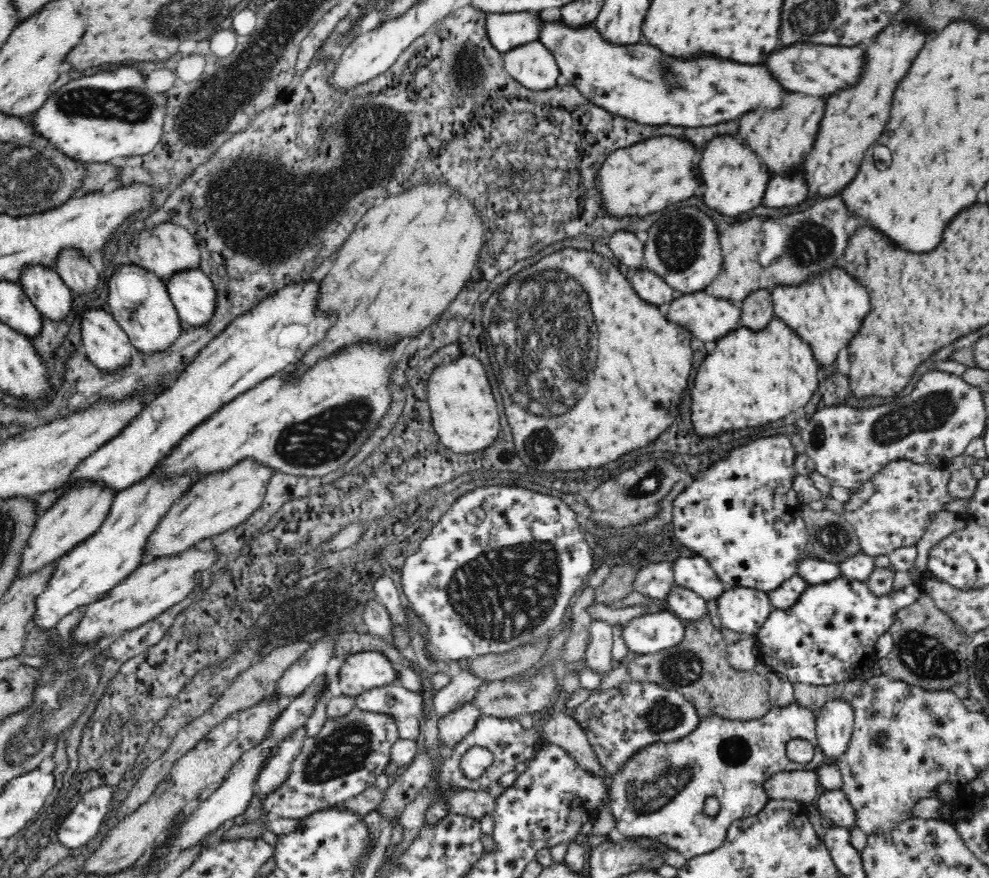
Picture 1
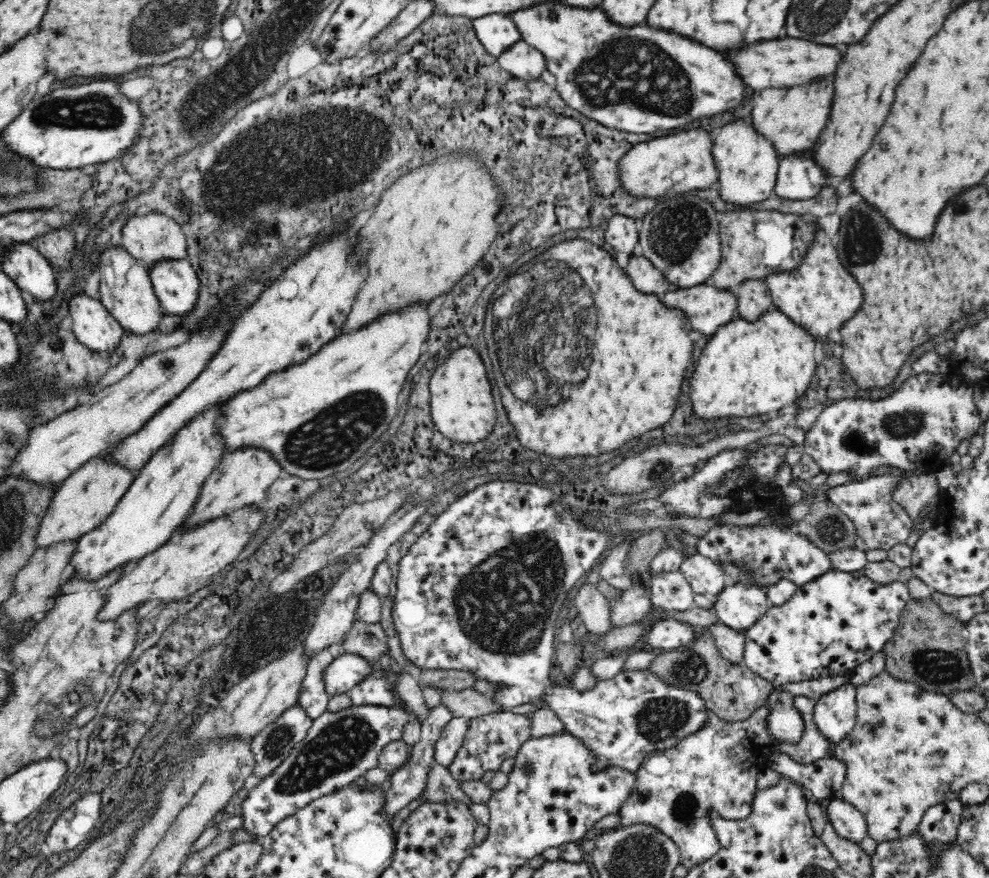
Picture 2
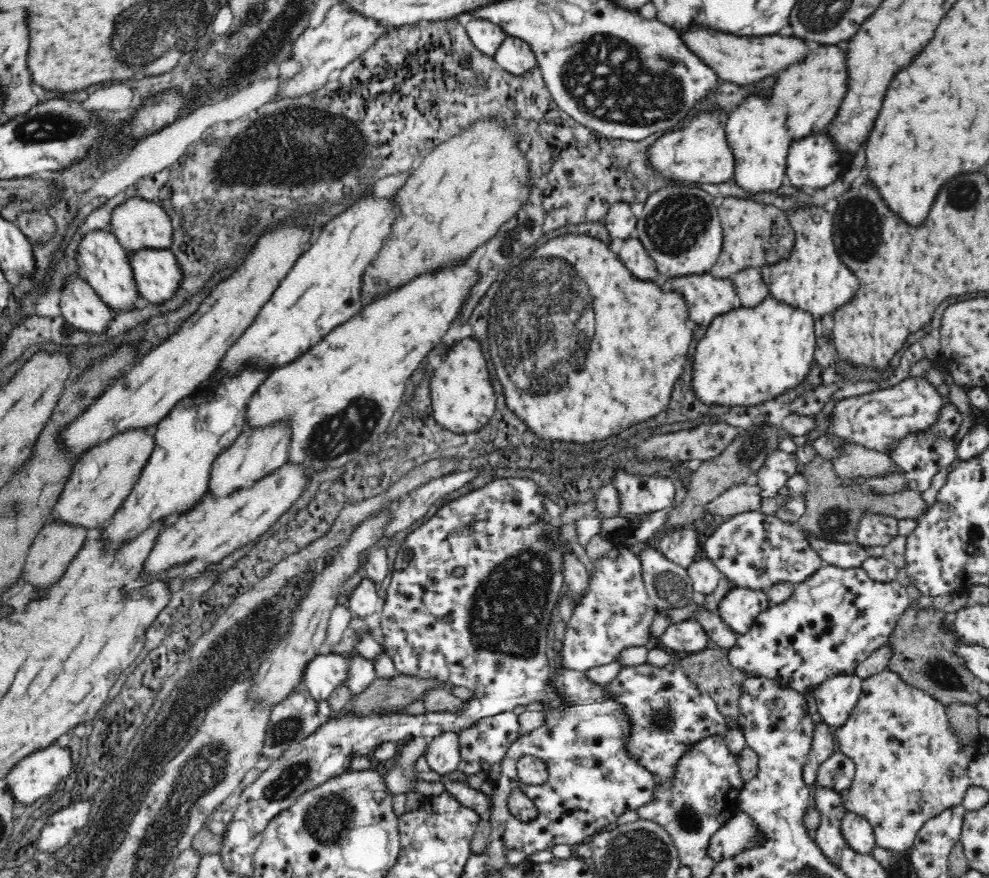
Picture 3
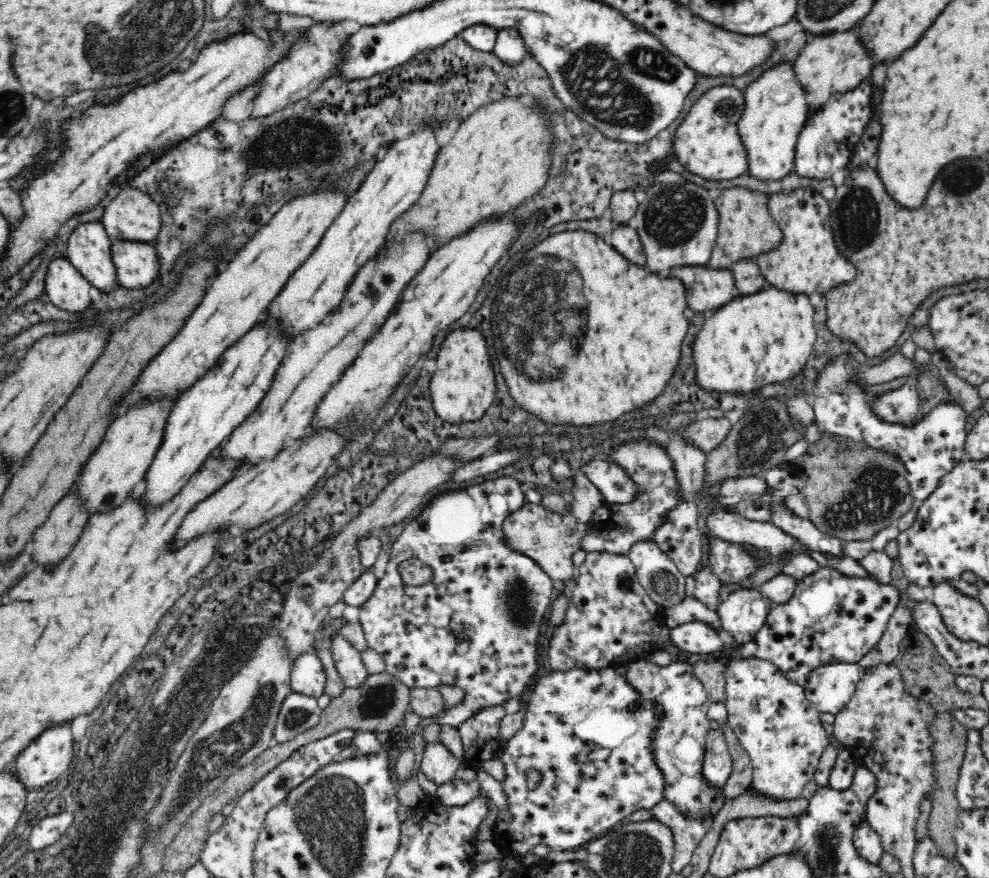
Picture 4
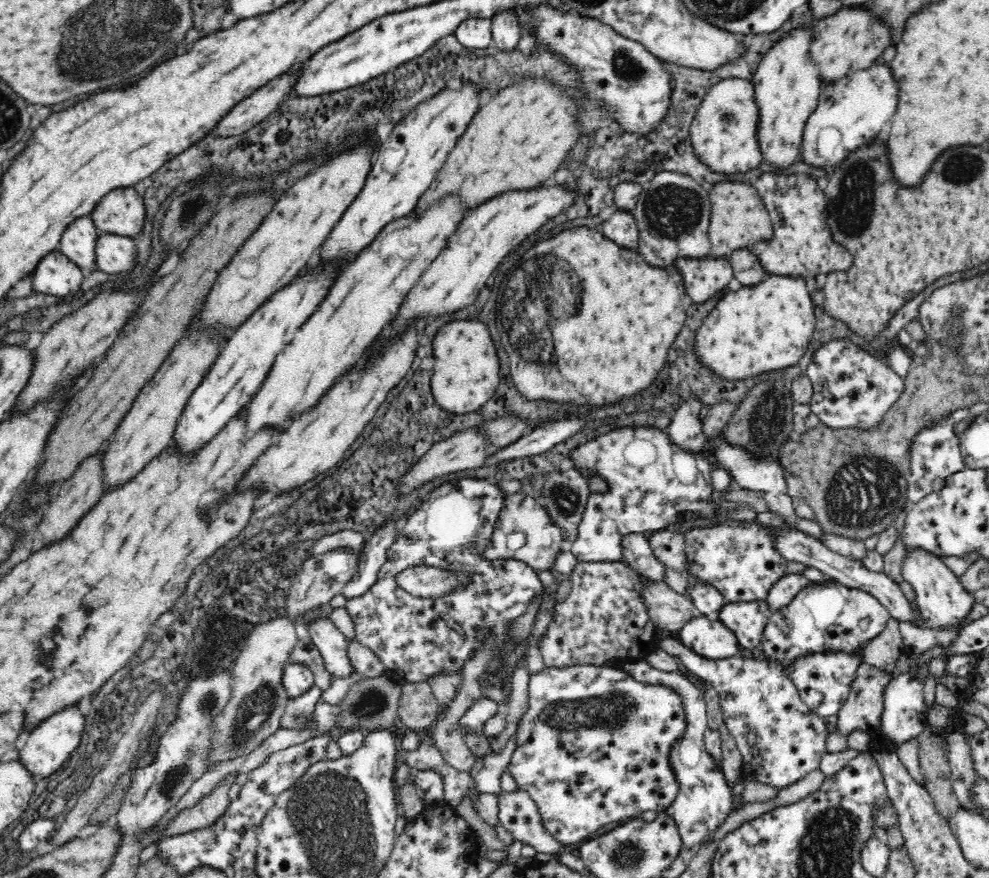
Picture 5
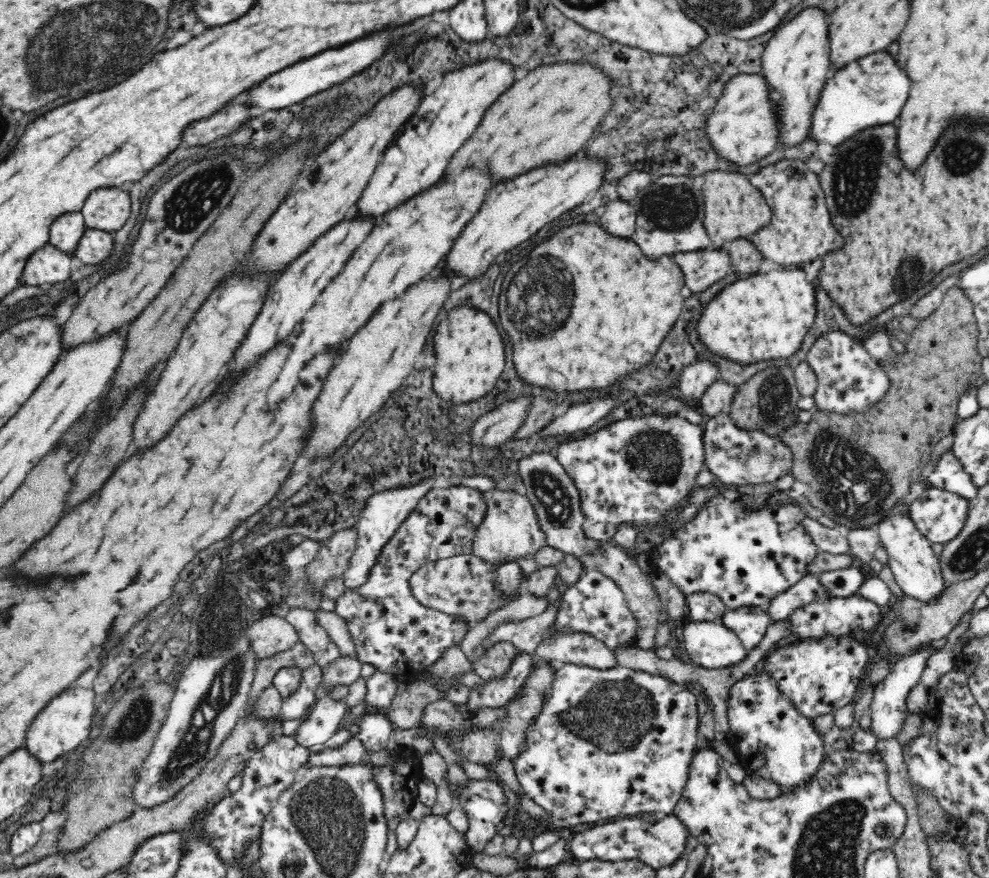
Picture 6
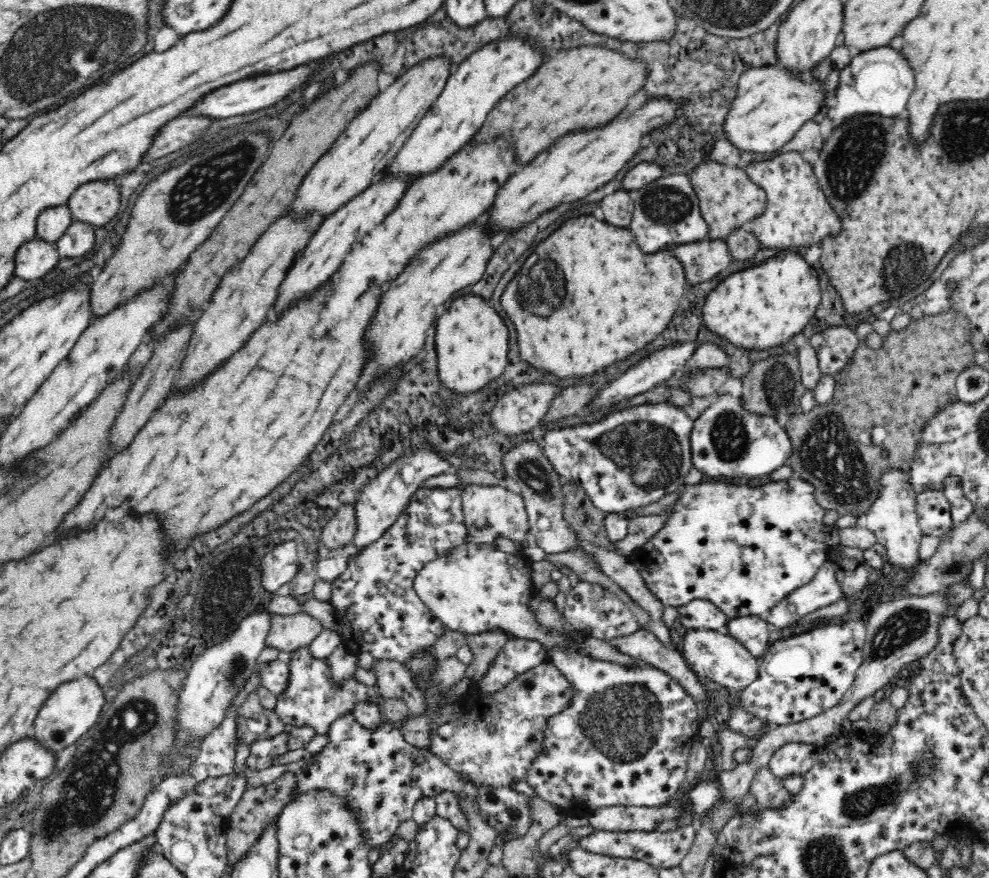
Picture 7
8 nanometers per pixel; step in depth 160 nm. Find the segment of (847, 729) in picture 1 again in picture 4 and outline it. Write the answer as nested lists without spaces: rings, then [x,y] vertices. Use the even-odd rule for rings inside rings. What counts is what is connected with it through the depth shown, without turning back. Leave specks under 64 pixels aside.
[[[828,662],[808,674],[804,693],[819,712],[838,714],[855,694],[863,669],[858,663]]]

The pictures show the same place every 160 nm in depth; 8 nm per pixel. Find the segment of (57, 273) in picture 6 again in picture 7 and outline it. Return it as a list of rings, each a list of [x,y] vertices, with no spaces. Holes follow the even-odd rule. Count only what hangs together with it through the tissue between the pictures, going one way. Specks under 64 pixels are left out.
[[[36,236],[22,242],[14,256],[14,276],[24,280],[36,280],[50,272],[60,260],[54,243]]]

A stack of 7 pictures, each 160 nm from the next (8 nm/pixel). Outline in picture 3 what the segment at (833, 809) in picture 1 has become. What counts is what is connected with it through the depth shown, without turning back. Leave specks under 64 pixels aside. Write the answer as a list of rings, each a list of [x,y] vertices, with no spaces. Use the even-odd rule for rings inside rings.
[[[847,812],[841,824],[843,837],[847,840],[852,850],[860,854],[872,854],[876,841],[872,825],[856,813]]]

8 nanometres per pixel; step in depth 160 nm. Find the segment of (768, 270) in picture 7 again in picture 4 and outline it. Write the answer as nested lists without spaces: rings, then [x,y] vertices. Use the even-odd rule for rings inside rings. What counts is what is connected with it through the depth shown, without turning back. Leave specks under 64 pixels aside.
[[[770,286],[768,290],[760,290],[752,296],[740,296],[730,300],[704,322],[702,330],[698,332],[692,344],[696,362],[696,381],[706,390],[737,395],[751,391],[757,393],[761,386],[782,382],[788,378],[795,381],[798,372],[810,358],[816,342],[814,310],[804,294],[792,294],[774,286]]]

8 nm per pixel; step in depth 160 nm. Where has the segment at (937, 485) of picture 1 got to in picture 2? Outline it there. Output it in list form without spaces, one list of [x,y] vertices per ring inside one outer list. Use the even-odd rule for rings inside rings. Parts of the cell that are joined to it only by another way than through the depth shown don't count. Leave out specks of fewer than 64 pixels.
[[[880,475],[877,477],[868,477],[864,480],[848,482],[845,485],[832,486],[827,490],[828,499],[831,500],[844,514],[850,517],[850,520],[856,527],[855,547],[858,550],[867,551],[874,549],[890,550],[892,546],[900,542],[906,542],[912,530],[912,519],[908,513],[892,500],[892,490],[900,482],[900,475]]]

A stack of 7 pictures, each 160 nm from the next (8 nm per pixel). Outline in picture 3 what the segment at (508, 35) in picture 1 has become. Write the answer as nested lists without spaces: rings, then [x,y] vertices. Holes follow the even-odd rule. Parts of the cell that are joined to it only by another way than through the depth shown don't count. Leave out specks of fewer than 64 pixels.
[[[472,19],[466,24],[465,29],[474,46],[490,56],[494,56],[508,35],[501,26],[488,21],[488,19]]]

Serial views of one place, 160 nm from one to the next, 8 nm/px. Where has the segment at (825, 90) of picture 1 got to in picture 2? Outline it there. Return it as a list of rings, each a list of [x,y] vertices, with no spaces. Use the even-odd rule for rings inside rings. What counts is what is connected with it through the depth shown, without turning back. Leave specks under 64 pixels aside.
[[[784,38],[784,40],[770,40],[770,42],[758,42],[758,44],[748,44],[746,50],[742,50],[738,58],[738,50],[726,52],[726,61],[734,65],[736,75],[742,82],[750,88],[764,90],[772,86],[804,86],[812,82],[812,78],[824,78],[830,72],[836,72],[838,62],[840,62],[840,52],[833,46],[814,43],[801,38]]]

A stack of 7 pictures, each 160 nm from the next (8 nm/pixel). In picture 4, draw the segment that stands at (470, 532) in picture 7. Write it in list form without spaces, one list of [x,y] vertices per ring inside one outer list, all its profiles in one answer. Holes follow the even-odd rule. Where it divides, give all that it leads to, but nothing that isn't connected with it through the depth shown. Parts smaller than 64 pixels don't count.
[[[526,502],[504,518],[502,534],[508,549],[530,557],[552,580],[570,584],[576,575],[572,554],[580,550],[580,540],[586,534],[586,523],[580,524],[572,515],[556,513],[540,503]]]

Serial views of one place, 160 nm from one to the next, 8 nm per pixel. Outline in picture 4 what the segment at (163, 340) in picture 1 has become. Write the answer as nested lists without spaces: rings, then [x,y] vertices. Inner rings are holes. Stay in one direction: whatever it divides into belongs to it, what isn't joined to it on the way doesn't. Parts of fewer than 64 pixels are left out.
[[[90,221],[78,224],[67,241],[65,258],[101,292],[108,292],[119,285],[110,258],[111,242],[104,225]]]

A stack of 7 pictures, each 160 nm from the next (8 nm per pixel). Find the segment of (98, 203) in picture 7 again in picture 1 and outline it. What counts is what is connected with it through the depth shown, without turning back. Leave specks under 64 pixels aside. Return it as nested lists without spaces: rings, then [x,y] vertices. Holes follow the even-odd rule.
[[[160,222],[150,227],[149,236],[139,236],[136,252],[140,257],[140,267],[156,274],[163,281],[168,280],[174,274],[187,269],[199,269],[200,251],[196,247],[196,240],[188,232],[187,228],[178,226],[174,222]]]

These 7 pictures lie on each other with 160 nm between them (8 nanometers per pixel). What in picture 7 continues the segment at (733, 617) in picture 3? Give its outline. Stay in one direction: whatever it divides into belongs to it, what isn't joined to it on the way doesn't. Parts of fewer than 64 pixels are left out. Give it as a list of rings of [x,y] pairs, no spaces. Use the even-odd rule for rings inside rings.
[[[744,616],[729,620],[725,632],[740,642],[760,662],[771,645],[772,631],[763,616]]]

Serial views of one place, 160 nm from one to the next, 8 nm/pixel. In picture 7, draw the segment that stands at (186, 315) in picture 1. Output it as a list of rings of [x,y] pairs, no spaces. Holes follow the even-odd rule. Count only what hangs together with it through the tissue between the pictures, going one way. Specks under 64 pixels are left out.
[[[73,220],[60,238],[56,238],[54,246],[60,258],[76,258],[84,256],[92,246],[99,229],[82,221]]]

